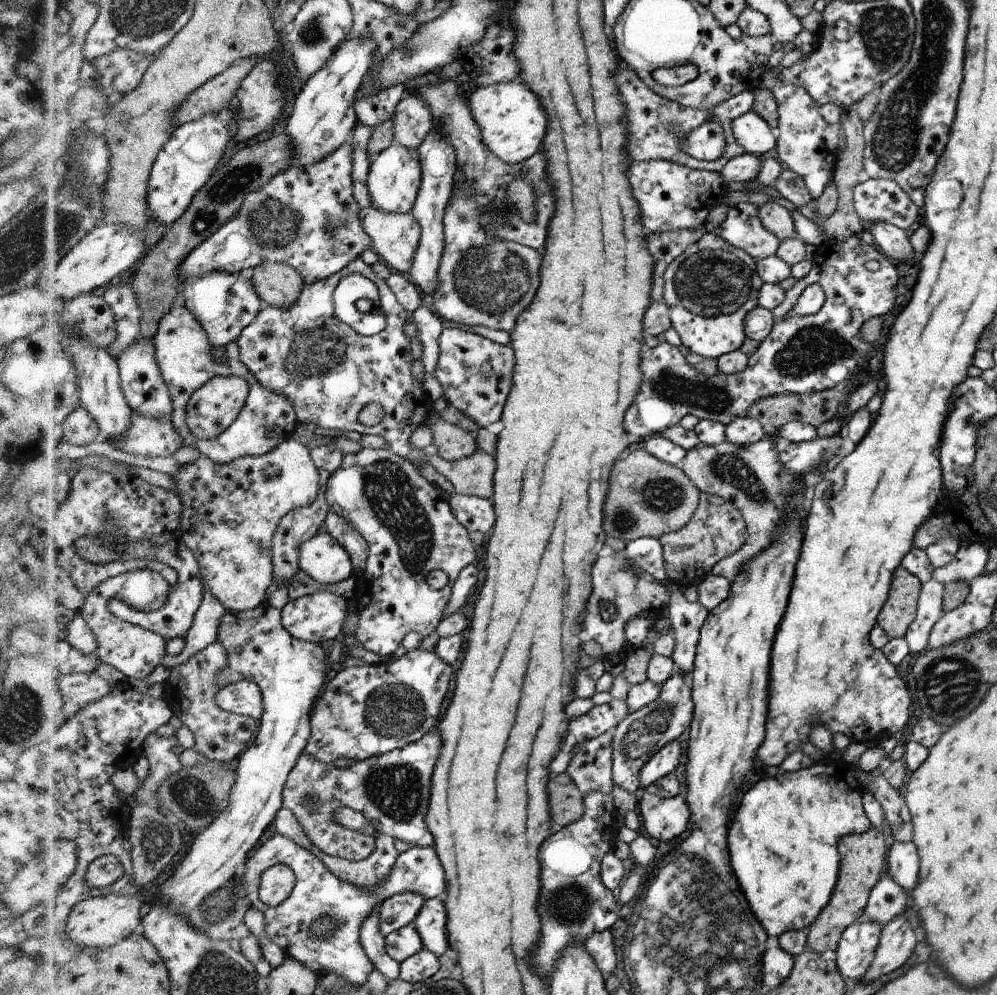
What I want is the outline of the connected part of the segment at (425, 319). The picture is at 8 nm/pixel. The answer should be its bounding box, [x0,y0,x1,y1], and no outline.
[414,307,446,373]

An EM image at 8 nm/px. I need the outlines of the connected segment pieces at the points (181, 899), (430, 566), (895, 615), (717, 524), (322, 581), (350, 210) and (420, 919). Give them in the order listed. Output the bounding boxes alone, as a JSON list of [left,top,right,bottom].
[[154,601,326,940],[326,448,476,660],[877,568,922,639],[659,492,747,589],[300,530,354,588],[182,140,372,284],[413,898,448,957]]

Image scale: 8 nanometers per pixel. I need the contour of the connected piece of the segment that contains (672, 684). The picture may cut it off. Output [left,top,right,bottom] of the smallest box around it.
[612,671,694,794]

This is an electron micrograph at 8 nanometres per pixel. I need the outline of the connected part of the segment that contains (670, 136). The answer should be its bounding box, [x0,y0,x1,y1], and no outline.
[614,68,756,171]

